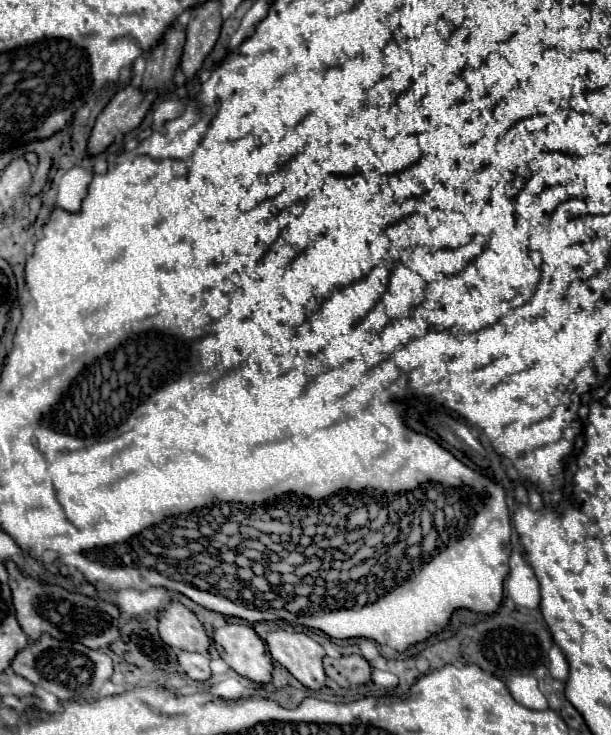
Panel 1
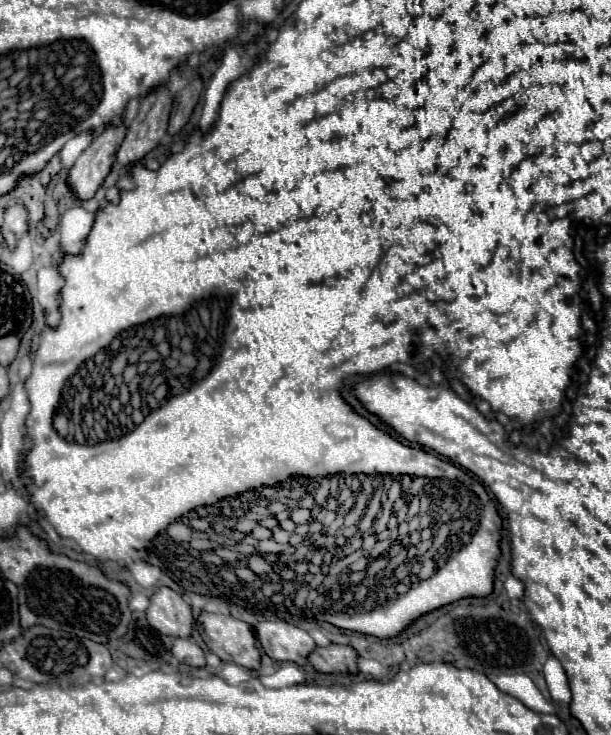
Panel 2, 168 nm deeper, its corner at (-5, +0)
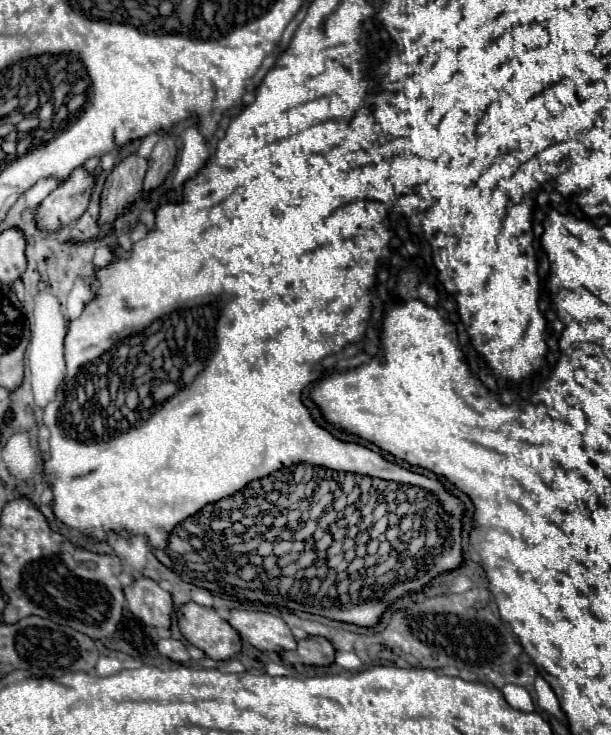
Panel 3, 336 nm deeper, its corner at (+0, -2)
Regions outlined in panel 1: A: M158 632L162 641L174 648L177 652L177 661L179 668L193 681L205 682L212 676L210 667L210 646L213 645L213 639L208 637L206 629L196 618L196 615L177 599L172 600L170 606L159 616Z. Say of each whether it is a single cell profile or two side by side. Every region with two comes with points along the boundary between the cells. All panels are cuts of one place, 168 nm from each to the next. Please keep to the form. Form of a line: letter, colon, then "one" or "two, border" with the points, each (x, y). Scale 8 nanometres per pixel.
A: two, border (176, 651), (179, 649), (208, 654)

